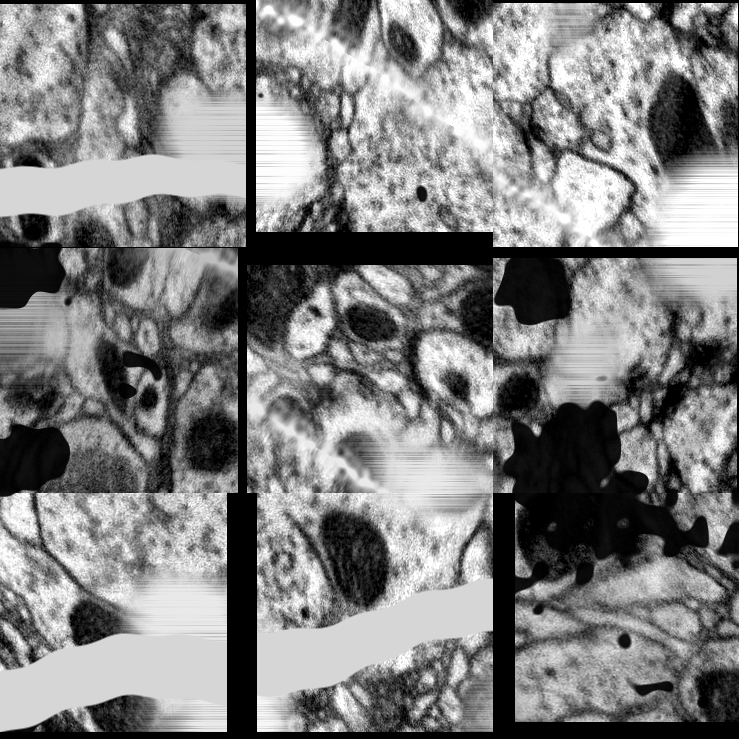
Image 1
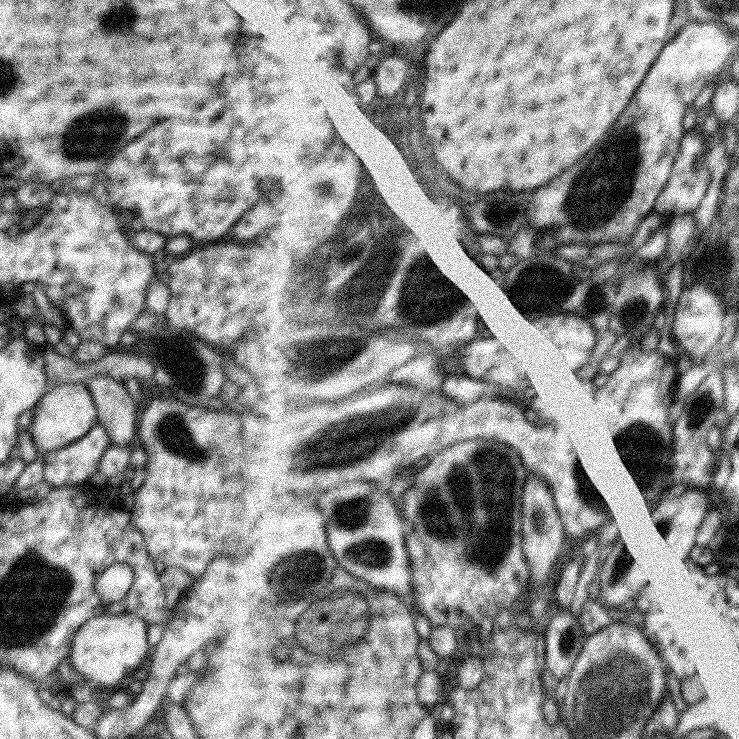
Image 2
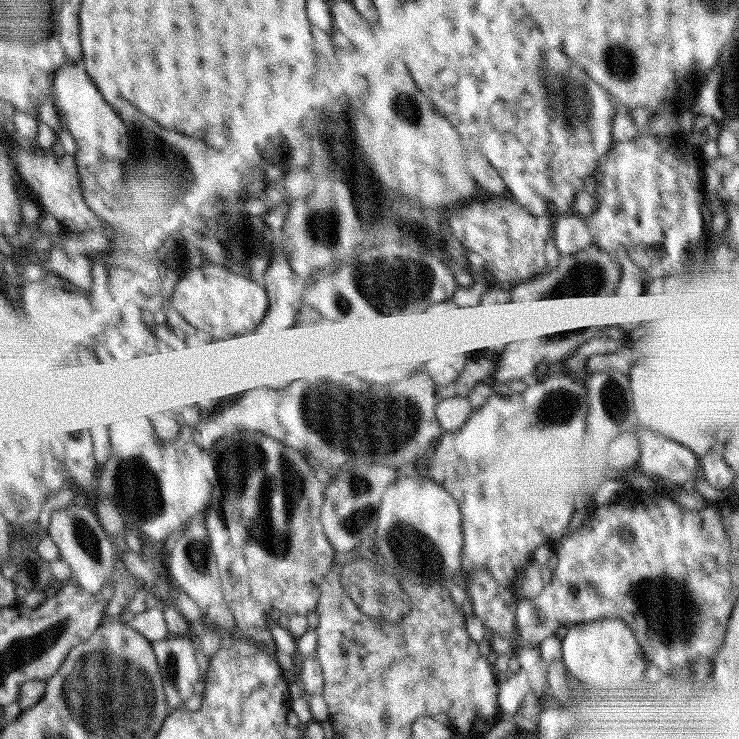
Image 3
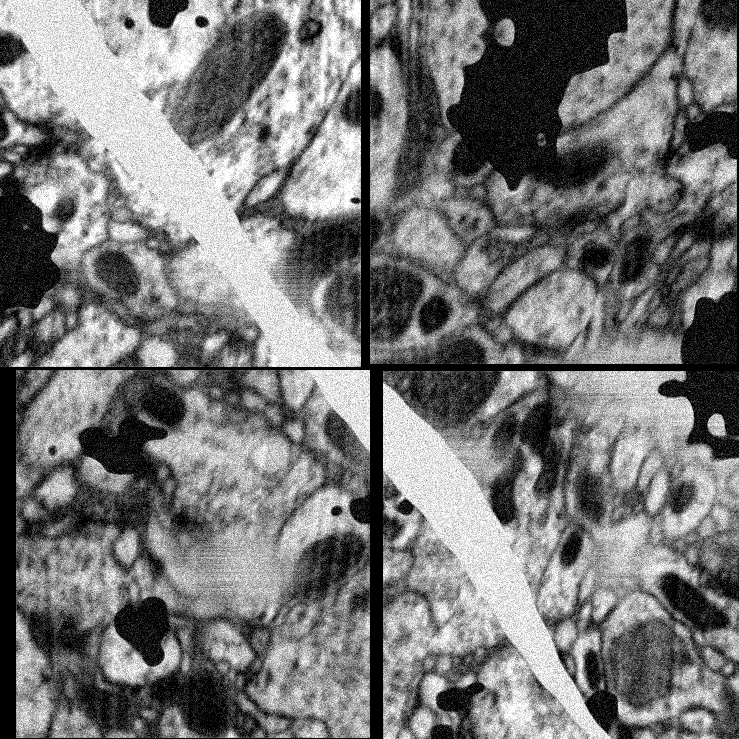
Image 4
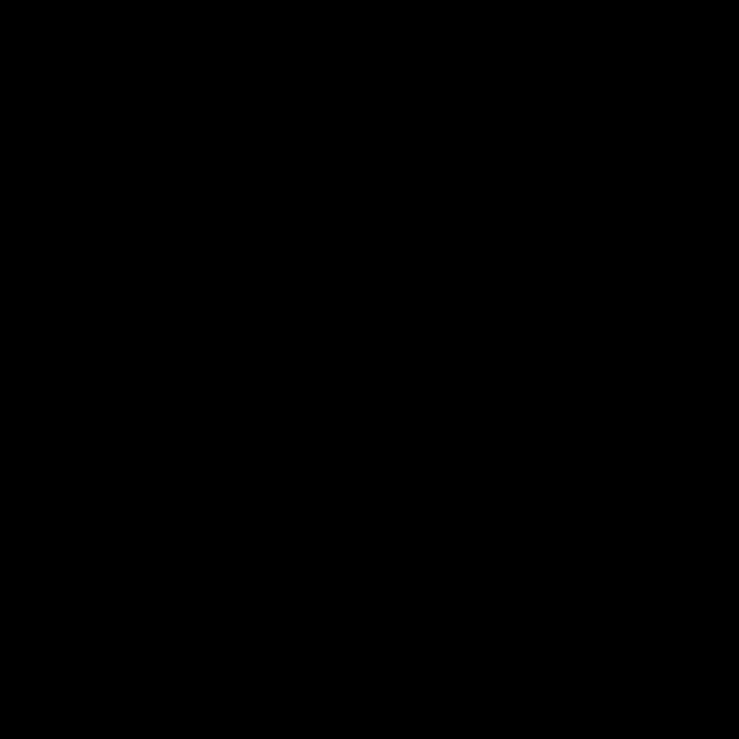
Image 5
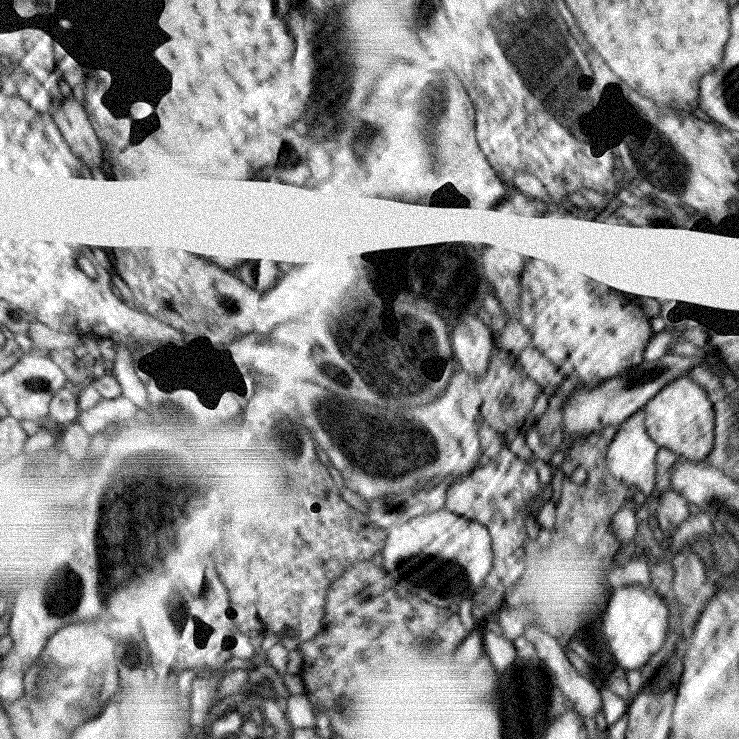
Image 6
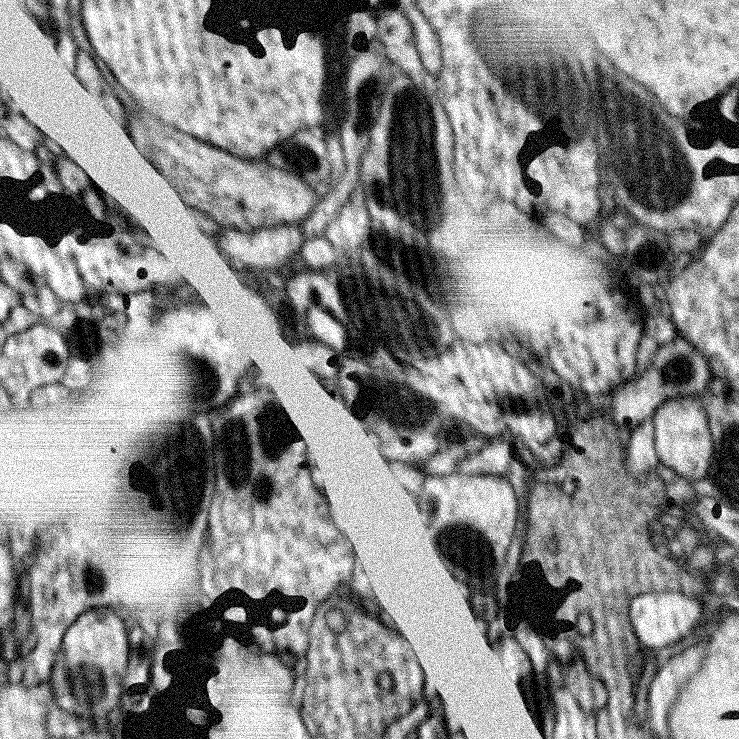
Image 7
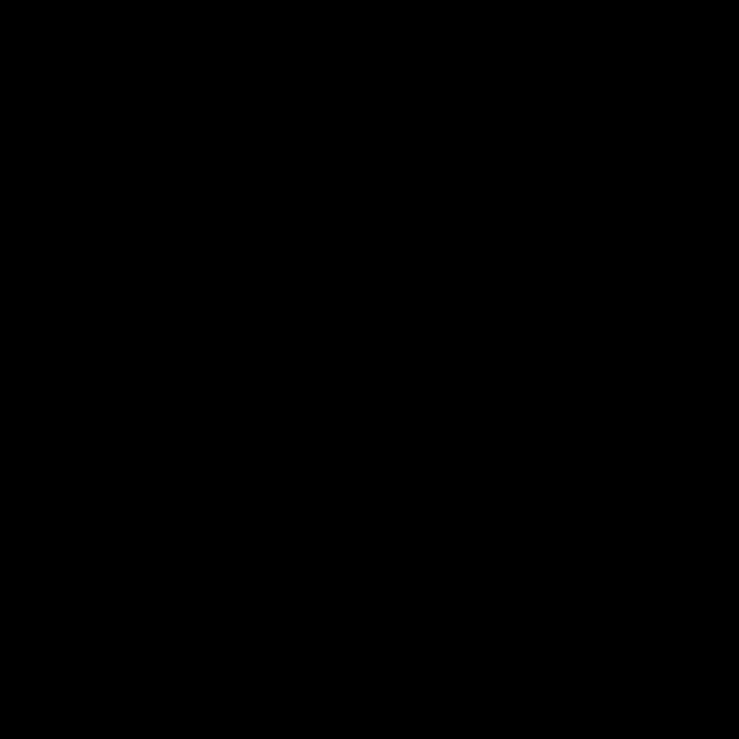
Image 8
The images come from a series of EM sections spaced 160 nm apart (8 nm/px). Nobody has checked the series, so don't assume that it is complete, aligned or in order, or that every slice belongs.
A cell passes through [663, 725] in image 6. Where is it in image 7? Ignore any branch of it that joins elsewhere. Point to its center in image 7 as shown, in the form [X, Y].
[668, 684]

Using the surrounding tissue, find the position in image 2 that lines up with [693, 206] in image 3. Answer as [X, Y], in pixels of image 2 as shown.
[19, 245]

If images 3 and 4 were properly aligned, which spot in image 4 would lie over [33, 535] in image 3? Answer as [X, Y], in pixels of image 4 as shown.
[725, 512]

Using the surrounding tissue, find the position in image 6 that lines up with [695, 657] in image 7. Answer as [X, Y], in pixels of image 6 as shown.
[676, 670]

